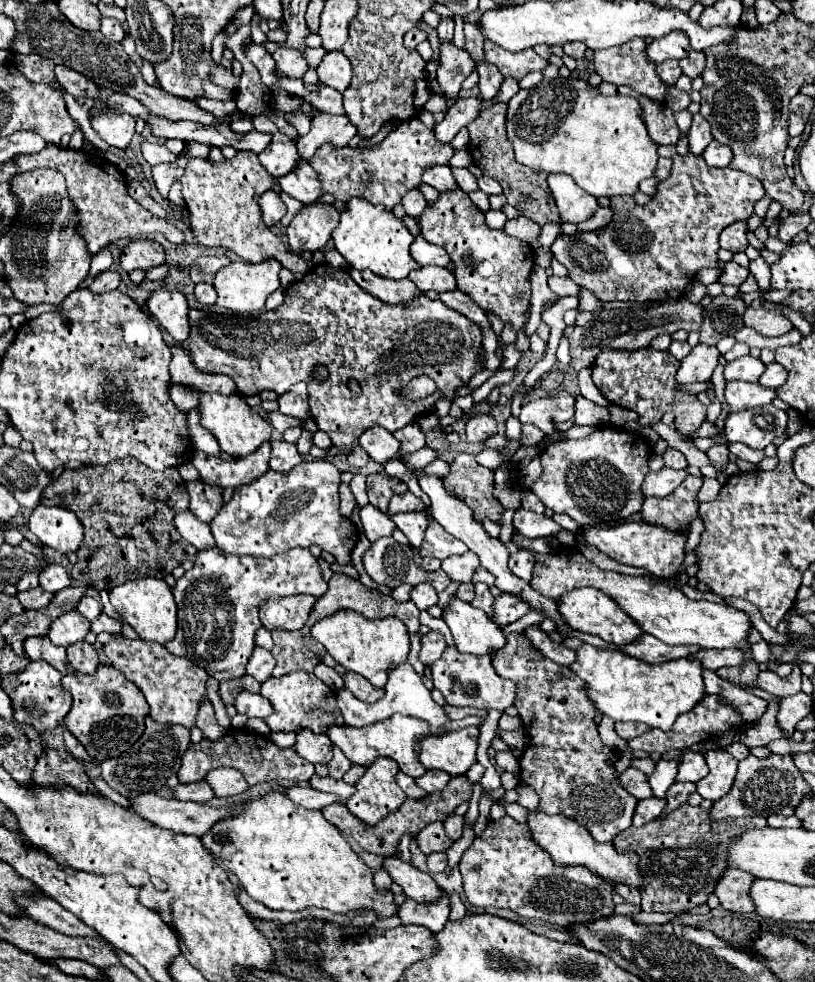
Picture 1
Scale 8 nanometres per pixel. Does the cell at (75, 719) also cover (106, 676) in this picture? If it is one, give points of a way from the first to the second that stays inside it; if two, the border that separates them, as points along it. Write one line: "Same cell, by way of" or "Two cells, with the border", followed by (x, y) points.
Same cell, by way of (95, 701)

